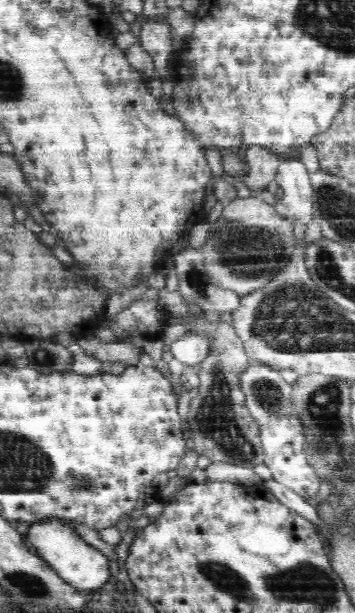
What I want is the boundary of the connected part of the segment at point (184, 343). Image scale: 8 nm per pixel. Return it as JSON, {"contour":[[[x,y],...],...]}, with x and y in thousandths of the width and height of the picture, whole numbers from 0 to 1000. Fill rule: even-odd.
{"contour":[[[527,540],[515,550],[487,558],[482,576],[490,587],[527,597],[527,602],[549,600],[586,584],[586,550]]]}

